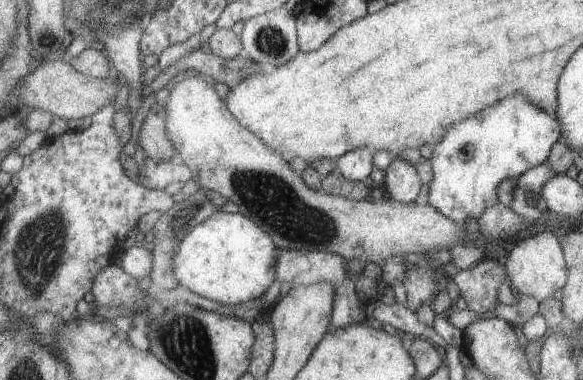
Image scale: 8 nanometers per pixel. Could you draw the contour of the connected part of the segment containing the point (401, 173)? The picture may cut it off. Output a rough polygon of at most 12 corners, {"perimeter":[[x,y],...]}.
{"perimeter":[[393,156],[385,194],[411,204],[423,194],[417,164]]}

